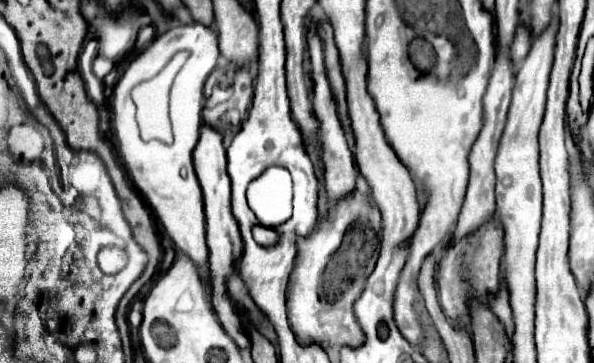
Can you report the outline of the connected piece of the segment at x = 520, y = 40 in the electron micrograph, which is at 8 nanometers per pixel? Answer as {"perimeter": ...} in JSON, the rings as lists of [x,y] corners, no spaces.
{"perimeter":[[[518,26],[518,32],[516,32],[514,44],[512,44],[512,60],[514,60],[514,64],[520,64],[526,58],[528,50],[530,50],[530,44],[532,44],[530,28]]]}

